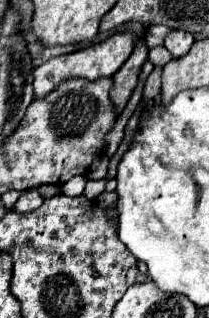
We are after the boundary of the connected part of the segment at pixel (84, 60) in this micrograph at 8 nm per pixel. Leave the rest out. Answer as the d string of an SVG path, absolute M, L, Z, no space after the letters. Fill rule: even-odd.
M123 31L123 33L113 33L111 37L107 37L105 41L91 45L87 49L79 49L67 55L59 55L53 57L49 61L45 61L41 67L37 67L33 71L35 81L33 81L33 89L35 89L35 97L45 97L45 93L49 93L51 89L55 89L61 81L65 79L73 79L73 77L85 77L89 81L99 79L99 77L113 77L113 73L127 61L127 57L133 53L137 41L143 39L131 31Z

